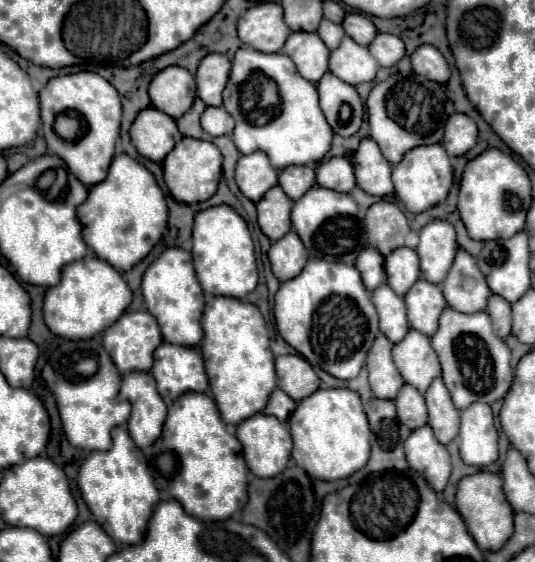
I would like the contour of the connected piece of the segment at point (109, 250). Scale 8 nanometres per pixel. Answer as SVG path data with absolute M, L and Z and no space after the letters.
M118 154L108 178L90 188L88 200L78 208L78 220L84 224L84 240L96 256L126 272L160 242L168 226L168 210L154 176L128 154Z

